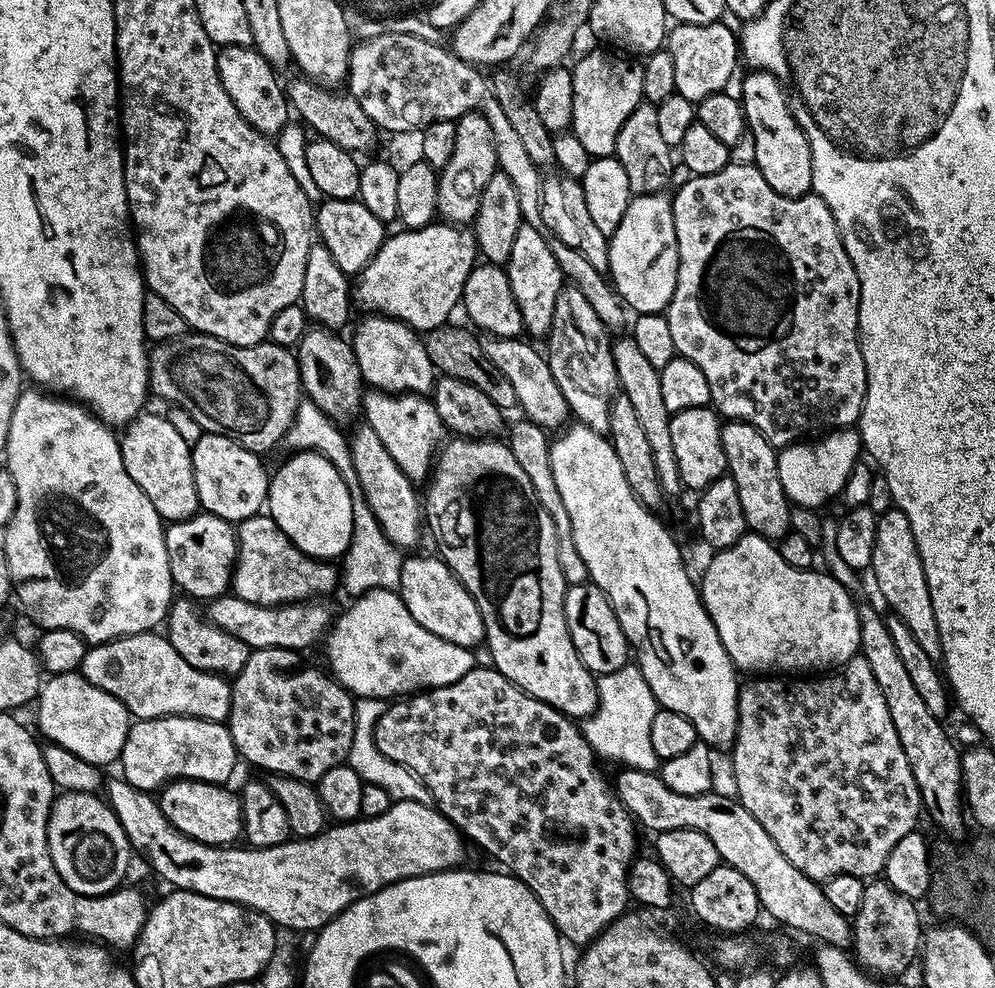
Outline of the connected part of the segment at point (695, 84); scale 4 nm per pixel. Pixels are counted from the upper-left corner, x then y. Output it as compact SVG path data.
M724 22L706 25L677 23L667 33L666 50L674 58L675 95L693 102L725 91L736 72L738 36L735 31L732 33Z

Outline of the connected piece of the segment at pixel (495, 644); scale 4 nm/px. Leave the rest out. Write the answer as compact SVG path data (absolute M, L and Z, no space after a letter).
M452 438L439 449L434 461L434 467L427 481L428 500L426 496L426 524L432 527L436 535L436 544L439 555L442 557L449 570L462 582L464 589L471 594L478 610L482 614L484 623L484 639L486 649L492 655L491 667L497 668L510 682L514 682L524 692L529 692L534 698L538 698L543 704L558 709L569 718L587 718L596 711L600 699L596 693L597 677L582 662L578 650L574 650L574 642L570 638L570 630L566 626L566 614L564 613L564 575L562 566L558 562L558 538L554 522L550 522L550 514L542 510L538 502L538 494L534 494L534 486L530 486L530 478L526 478L522 466L514 459L514 454L509 450L507 443L500 438Z

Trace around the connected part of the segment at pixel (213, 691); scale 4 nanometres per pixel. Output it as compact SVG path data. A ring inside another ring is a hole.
M159 631L139 632L129 636L120 636L117 640L107 640L104 644L94 644L82 658L78 669L98 690L106 690L106 694L114 694L118 702L126 706L126 710L136 720L153 720L159 716L193 716L199 720L227 721L230 714L232 685L218 673L196 670L174 650L167 635Z

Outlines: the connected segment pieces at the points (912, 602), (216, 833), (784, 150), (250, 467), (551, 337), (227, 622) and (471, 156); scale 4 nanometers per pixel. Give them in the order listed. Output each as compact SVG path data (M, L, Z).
M895 506L880 514L876 521L875 570L876 588L884 595L885 602L892 607L891 615L906 622L910 634L914 634L914 639L921 644L922 650L926 650L926 654L930 654L932 660L943 661L938 618L934 618L934 602L930 602L930 590L926 574L922 570L922 558L914 542L914 530L910 530L906 514Z
M173 780L159 793L160 809L174 827L182 830L182 834L198 842L232 846L241 839L244 823L240 797L230 789L218 784L204 784L201 780Z
M749 71L744 80L742 105L747 131L752 132L754 163L762 178L783 196L807 196L812 192L812 151L803 128L792 116L792 105L785 85L772 73Z
M213 432L201 435L200 441L191 445L194 486L197 487L197 496L200 499L199 507L206 512L213 512L223 520L239 522L257 515L265 507L268 499L268 485L270 479L269 469L264 469L264 464L259 455L246 450L238 442Z
M565 283L561 287L546 343L550 374L554 374L554 382L558 382L566 398L569 413L590 430L607 433L612 401L618 395L610 332L578 286Z
M234 594L216 597L207 605L206 616L212 623L235 638L254 648L295 648L305 650L327 637L329 628L334 623L334 612L324 602L301 602L298 604L278 604L276 607L258 606L246 602Z
M468 112L459 117L454 134L454 154L450 154L450 162L446 162L446 166L438 172L440 181L436 210L439 219L457 226L471 225L478 214L482 190L497 171L496 147L490 122L486 122L480 112Z

